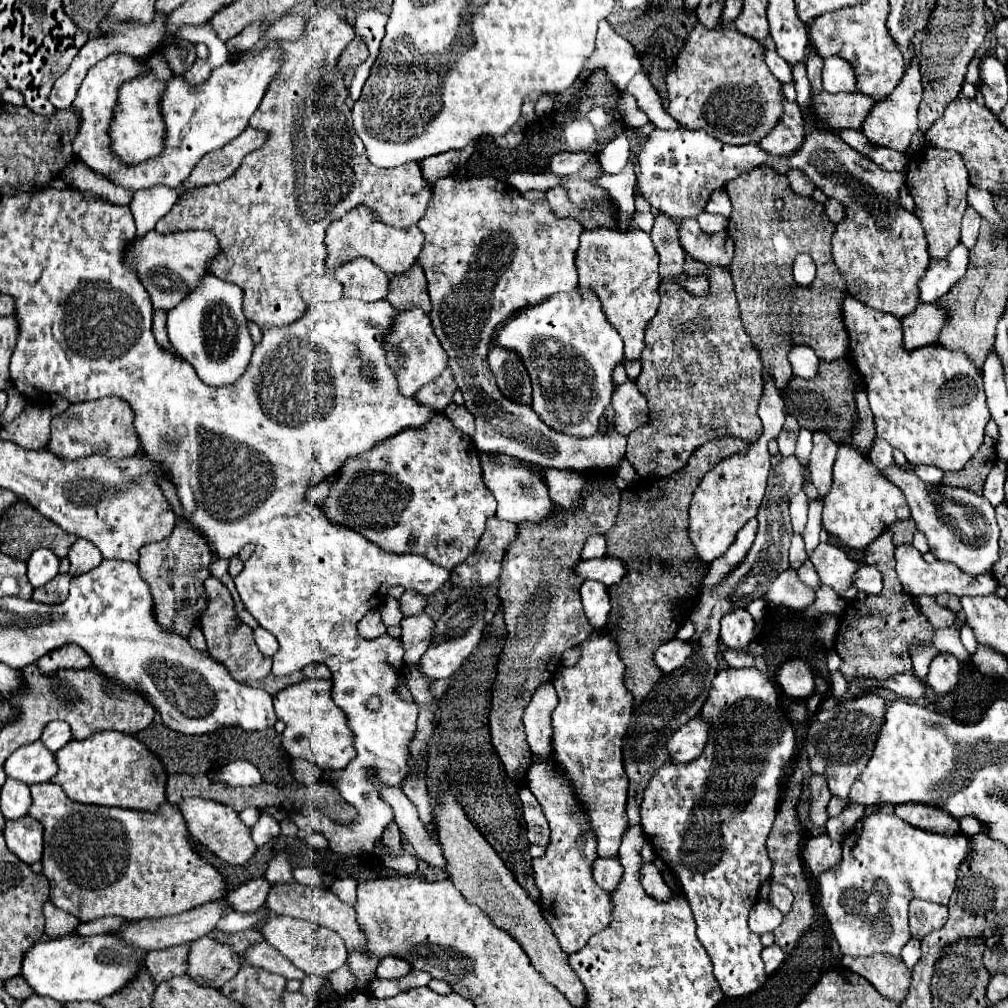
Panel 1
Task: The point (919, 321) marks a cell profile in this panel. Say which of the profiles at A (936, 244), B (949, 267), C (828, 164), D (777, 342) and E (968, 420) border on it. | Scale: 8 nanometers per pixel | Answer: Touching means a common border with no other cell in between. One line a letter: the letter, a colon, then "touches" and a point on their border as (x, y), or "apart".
A: apart
B: touches (927, 303)
C: touches (910, 313)
D: apart
E: touches (902, 340)

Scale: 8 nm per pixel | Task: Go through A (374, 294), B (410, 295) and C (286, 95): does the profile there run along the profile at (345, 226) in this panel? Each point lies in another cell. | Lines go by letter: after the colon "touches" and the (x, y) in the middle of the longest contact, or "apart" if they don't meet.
A: touches (371, 261)
B: touches (405, 272)
C: touches (348, 213)

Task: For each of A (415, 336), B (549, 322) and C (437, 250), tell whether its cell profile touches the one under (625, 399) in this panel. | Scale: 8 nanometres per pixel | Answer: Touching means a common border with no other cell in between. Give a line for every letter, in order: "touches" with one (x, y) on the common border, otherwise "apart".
A: apart
B: touches (611, 394)
C: touches (619, 432)

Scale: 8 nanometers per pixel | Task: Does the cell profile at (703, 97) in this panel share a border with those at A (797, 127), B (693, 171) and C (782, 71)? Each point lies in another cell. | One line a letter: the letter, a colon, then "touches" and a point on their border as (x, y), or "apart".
A: touches (775, 122)
B: touches (717, 138)
C: touches (769, 69)

